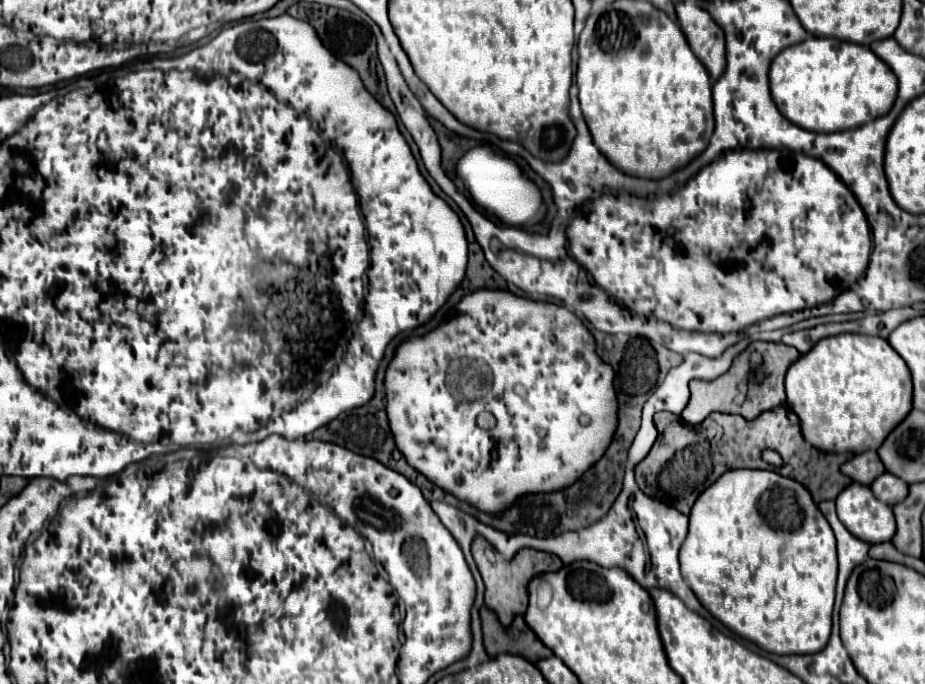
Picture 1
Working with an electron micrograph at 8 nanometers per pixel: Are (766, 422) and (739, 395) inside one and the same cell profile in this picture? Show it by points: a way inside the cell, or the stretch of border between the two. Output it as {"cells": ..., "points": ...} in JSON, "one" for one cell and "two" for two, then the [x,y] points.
{"cells":"two","points":[[694,426],[700,426],[709,415],[716,412],[737,414],[748,420],[755,419],[761,413],[774,409],[776,406],[786,402]]}

